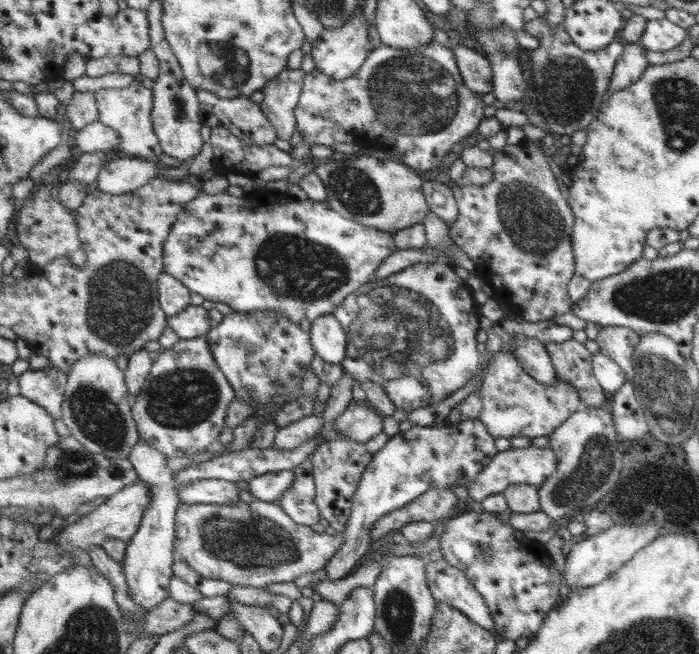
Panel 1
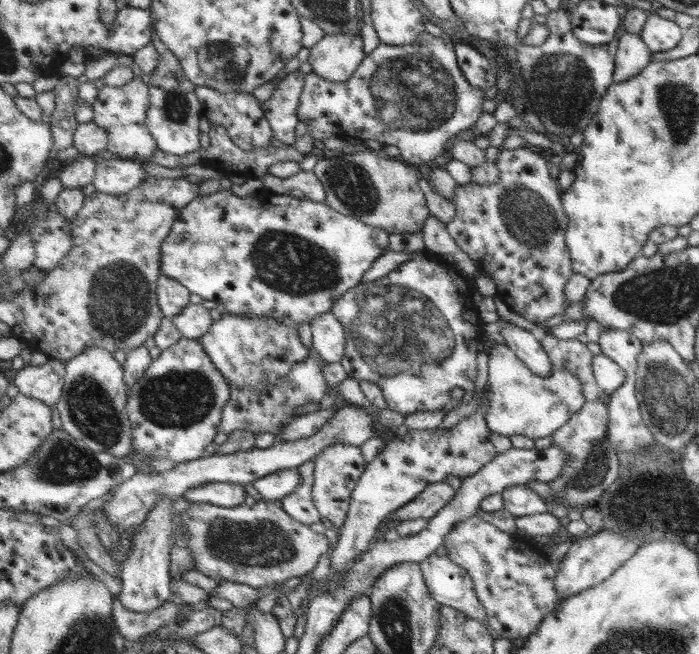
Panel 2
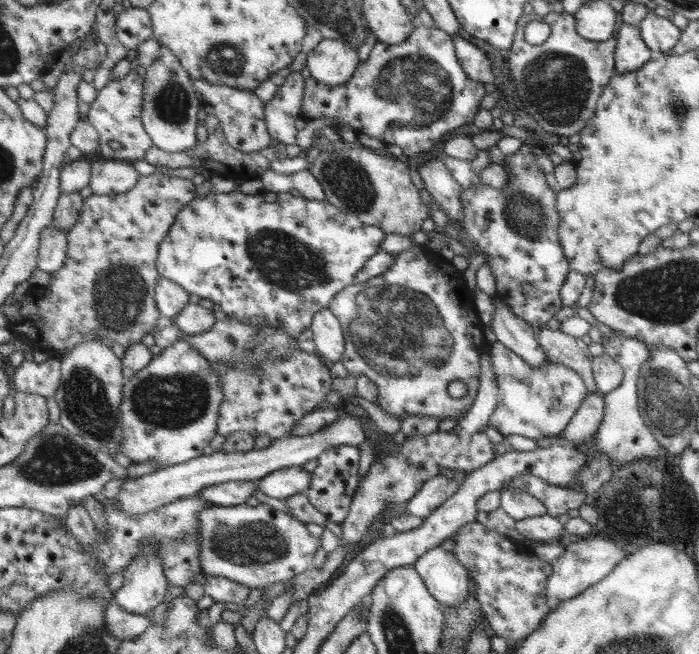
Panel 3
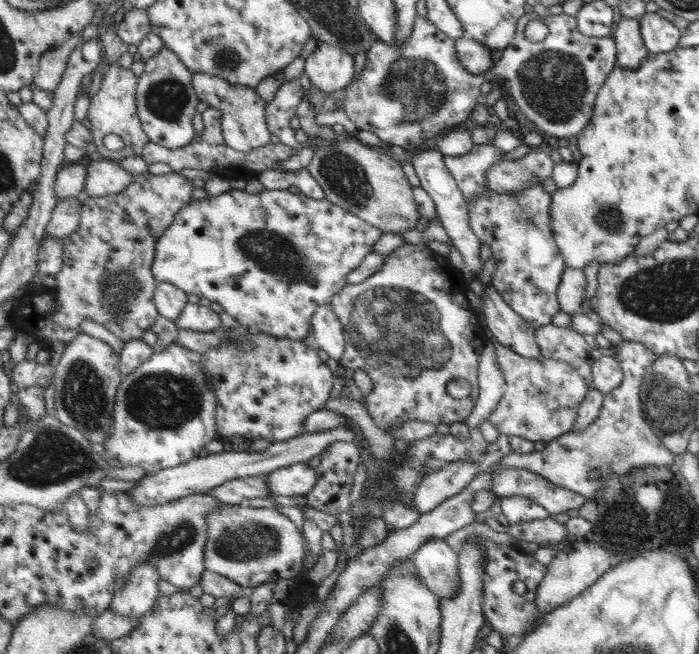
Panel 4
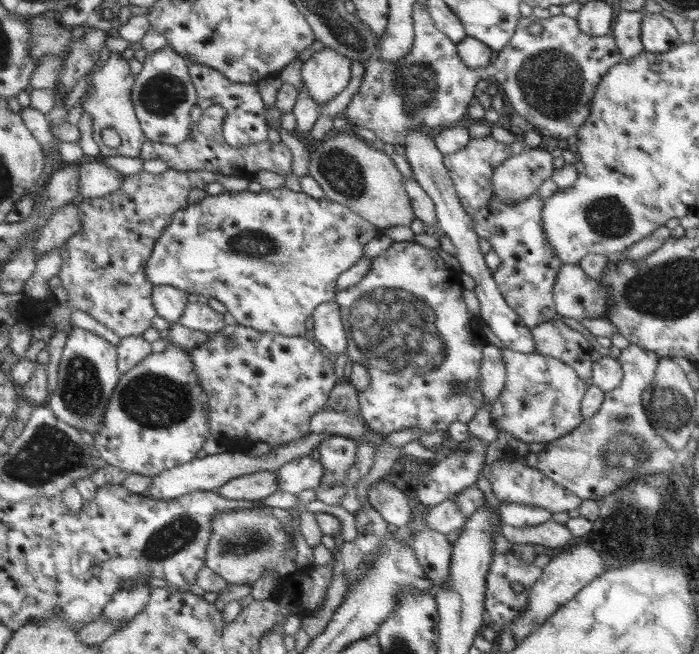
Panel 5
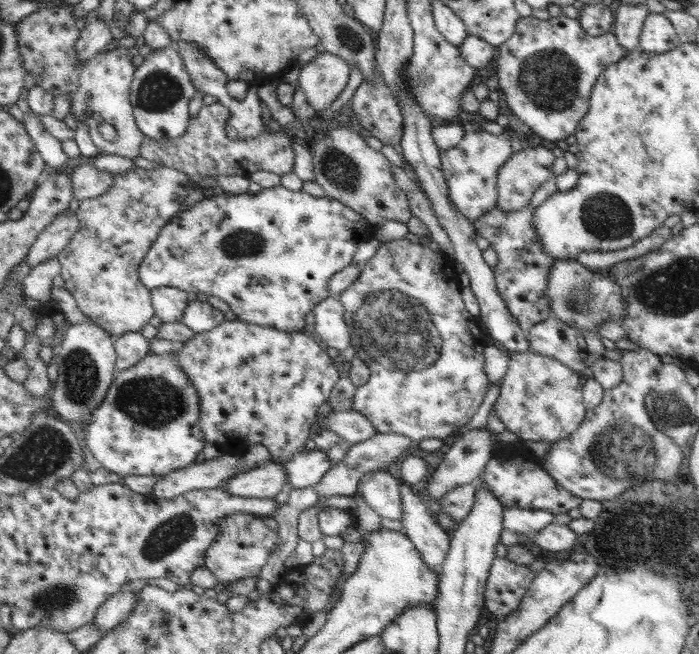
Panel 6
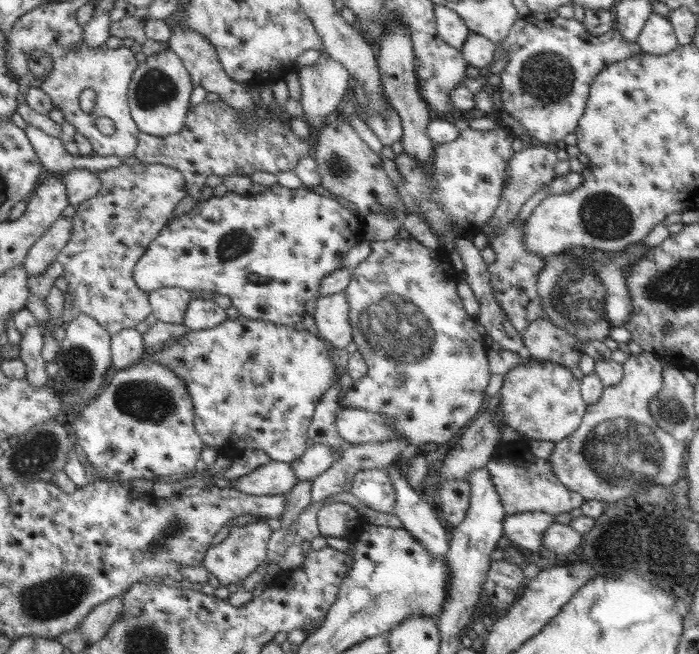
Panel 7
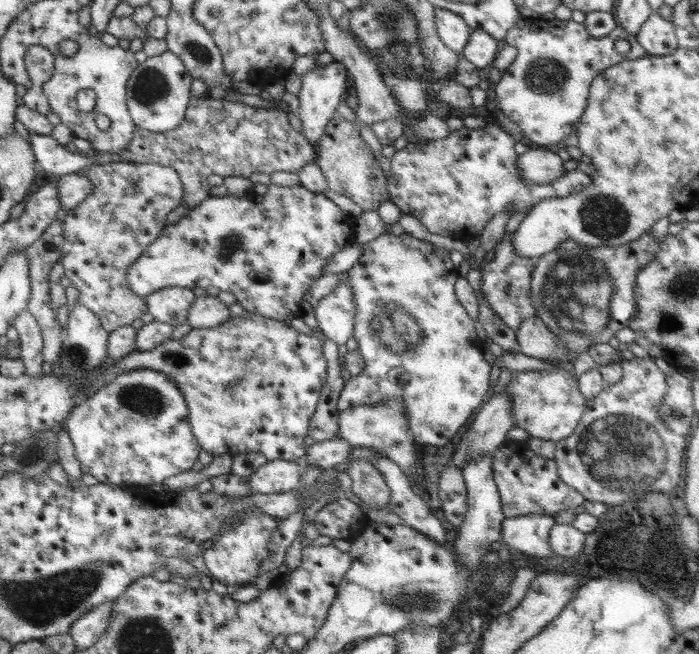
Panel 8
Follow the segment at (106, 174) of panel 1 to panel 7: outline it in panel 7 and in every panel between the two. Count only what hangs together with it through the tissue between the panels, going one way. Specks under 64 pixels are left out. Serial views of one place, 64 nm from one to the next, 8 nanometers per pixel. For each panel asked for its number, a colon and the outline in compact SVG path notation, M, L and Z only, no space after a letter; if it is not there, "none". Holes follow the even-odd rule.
2: M101 156L97 160L97 178L93 186L95 192L121 196L121 194L131 194L147 178L149 174L145 172L145 166L141 162L123 160L115 156Z
3: M91 160L93 164L93 180L91 180L91 192L99 196L111 196L111 194L127 194L133 190L139 182L139 172L133 164L121 162L121 160Z
4: M87 162L87 182L85 194L89 198L107 198L111 194L121 194L133 184L133 174L123 170L117 162Z
5: M101 158L97 162L79 164L79 170L81 170L81 180L79 180L77 192L83 200L105 198L105 196L117 192L125 178L123 174L119 174L113 168L109 168L107 164L103 164Z
6: M83 162L71 168L73 176L73 200L85 202L103 196L113 186L113 174L101 172L99 168Z
7: M73 170L63 176L65 178L65 192L71 206L81 206L87 200L93 200L99 194L101 180L91 170Z

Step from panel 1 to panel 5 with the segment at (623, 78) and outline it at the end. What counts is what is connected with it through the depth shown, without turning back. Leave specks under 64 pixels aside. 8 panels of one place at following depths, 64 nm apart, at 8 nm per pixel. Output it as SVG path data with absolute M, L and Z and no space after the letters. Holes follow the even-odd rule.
M621 8L615 16L615 24L611 28L611 36L615 38L615 48L621 54L623 62L629 62L635 54L641 54L641 22L643 22L643 8L641 10L625 10Z

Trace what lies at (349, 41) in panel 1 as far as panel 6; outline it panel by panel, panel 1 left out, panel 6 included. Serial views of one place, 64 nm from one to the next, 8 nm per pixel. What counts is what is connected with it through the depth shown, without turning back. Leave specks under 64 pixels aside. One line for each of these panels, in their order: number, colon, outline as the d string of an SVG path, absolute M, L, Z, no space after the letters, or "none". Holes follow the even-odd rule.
2: M337 34L337 36L325 36L313 50L309 50L309 64L313 72L317 72L321 78L329 82L349 82L359 66L365 62L363 54L363 40L349 36L349 34Z
3: M323 40L317 50L307 56L307 70L311 76L331 88L347 86L359 66L359 54L343 40Z
4: M321 44L305 62L305 76L311 86L321 94L331 96L347 90L353 84L355 76L355 60L345 50L329 44Z
5: M321 50L301 66L301 82L311 100L323 108L337 94L341 94L351 80L351 60L335 50Z
6: M321 54L313 62L303 66L299 74L299 88L303 88L307 96L307 106L315 114L331 108L347 88L351 70L353 68L345 60L333 54Z

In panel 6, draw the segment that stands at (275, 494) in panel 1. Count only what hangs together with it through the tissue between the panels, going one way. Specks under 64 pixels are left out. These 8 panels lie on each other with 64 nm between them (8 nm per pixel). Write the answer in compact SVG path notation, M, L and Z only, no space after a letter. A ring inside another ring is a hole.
M317 446L315 450L301 452L301 456L293 458L293 462L287 464L287 472L291 476L291 486L295 488L315 488L319 486L321 478L329 474L333 468L333 460L321 452Z

